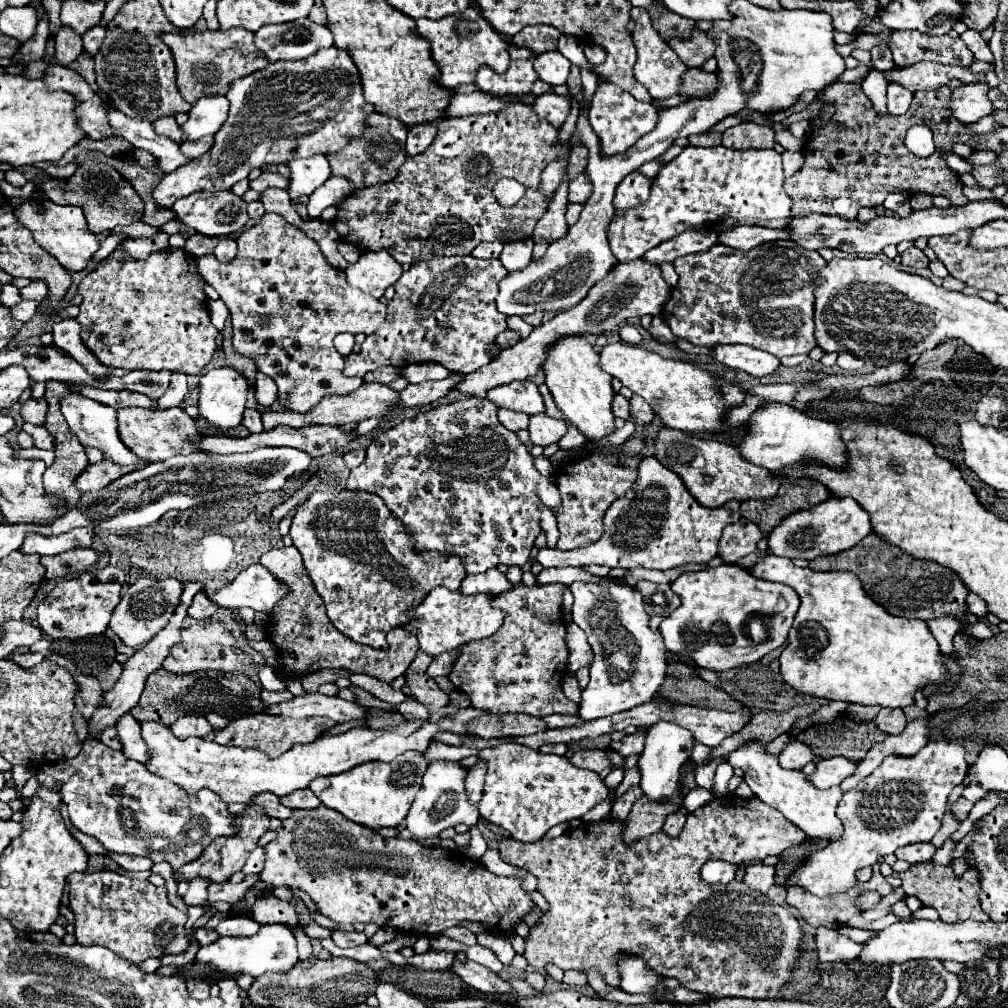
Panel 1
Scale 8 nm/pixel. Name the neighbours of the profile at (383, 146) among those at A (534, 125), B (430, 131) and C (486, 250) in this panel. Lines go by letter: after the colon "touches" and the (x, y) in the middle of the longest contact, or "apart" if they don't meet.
A: touches (388, 180)
B: touches (405, 143)
C: apart

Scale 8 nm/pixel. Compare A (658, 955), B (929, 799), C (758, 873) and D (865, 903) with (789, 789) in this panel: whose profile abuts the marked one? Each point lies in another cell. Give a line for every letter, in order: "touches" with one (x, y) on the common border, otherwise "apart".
A: touches (782, 815)
B: touches (840, 819)
C: apart
D: apart

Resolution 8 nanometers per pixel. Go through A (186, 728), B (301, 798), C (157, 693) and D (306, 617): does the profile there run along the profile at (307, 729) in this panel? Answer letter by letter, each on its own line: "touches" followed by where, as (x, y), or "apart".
A: touches (209, 722)
B: apart
C: touches (217, 714)
D: apart

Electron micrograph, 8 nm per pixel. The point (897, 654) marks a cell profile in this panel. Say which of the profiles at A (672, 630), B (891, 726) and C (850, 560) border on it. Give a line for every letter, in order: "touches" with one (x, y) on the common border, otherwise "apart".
A: touches (787, 586)
B: touches (892, 708)
C: touches (867, 593)

